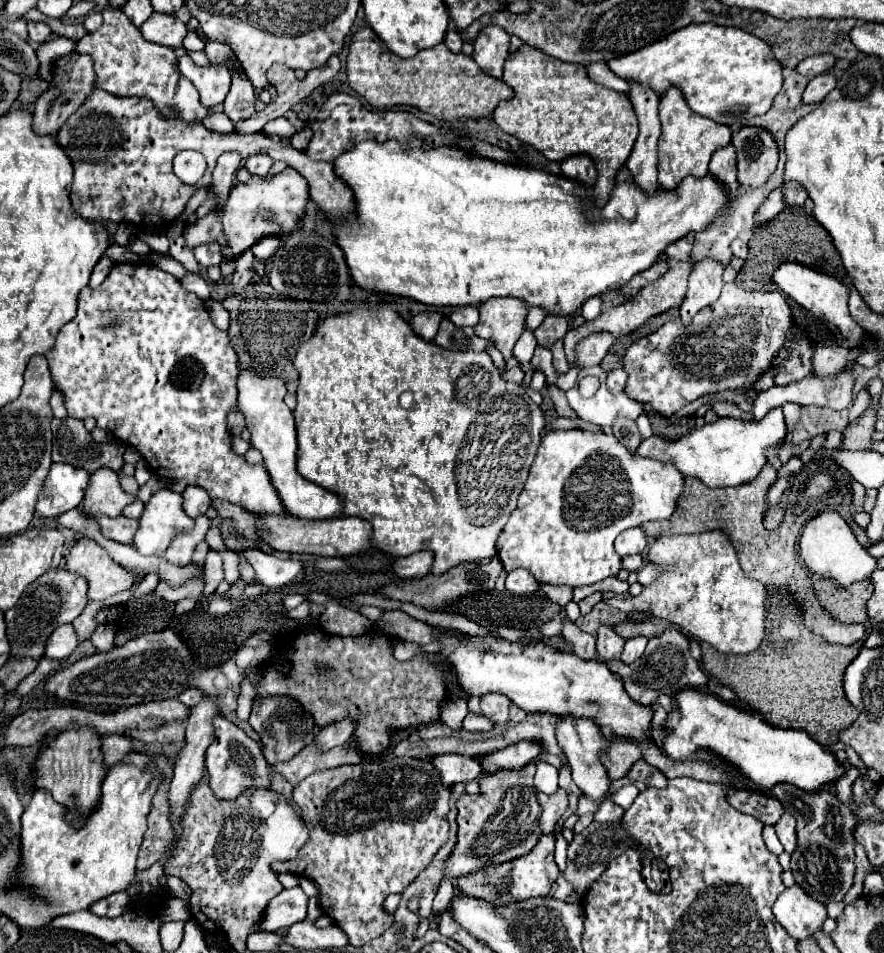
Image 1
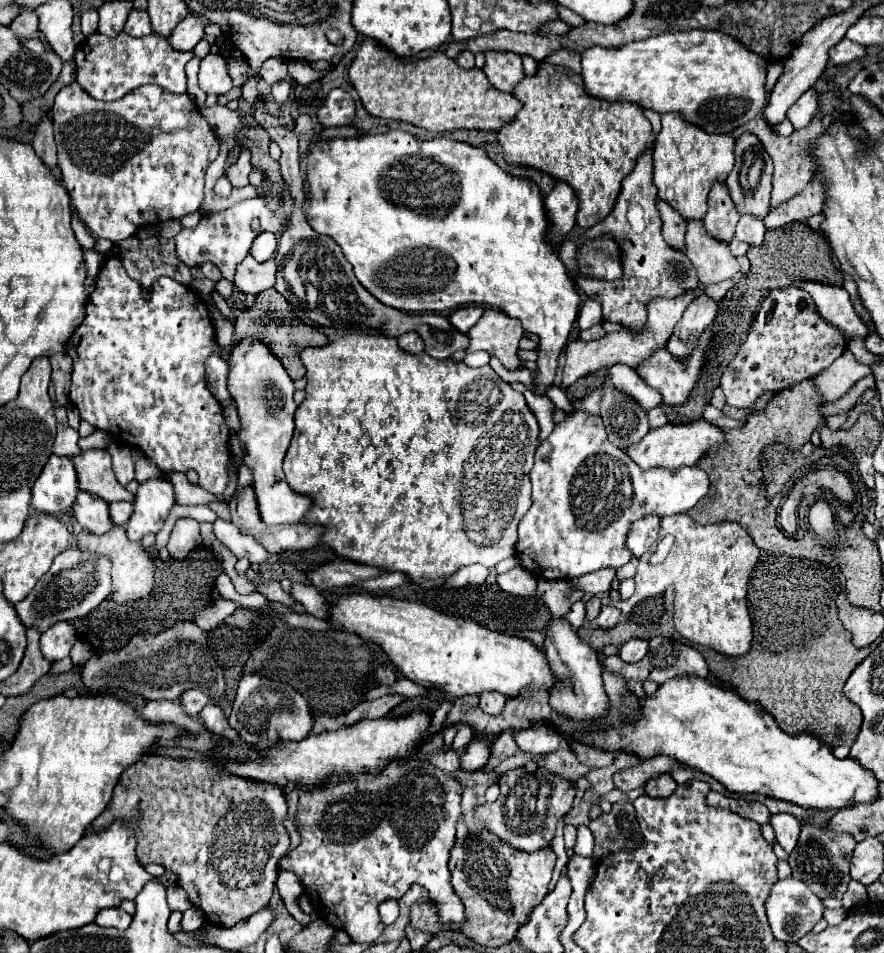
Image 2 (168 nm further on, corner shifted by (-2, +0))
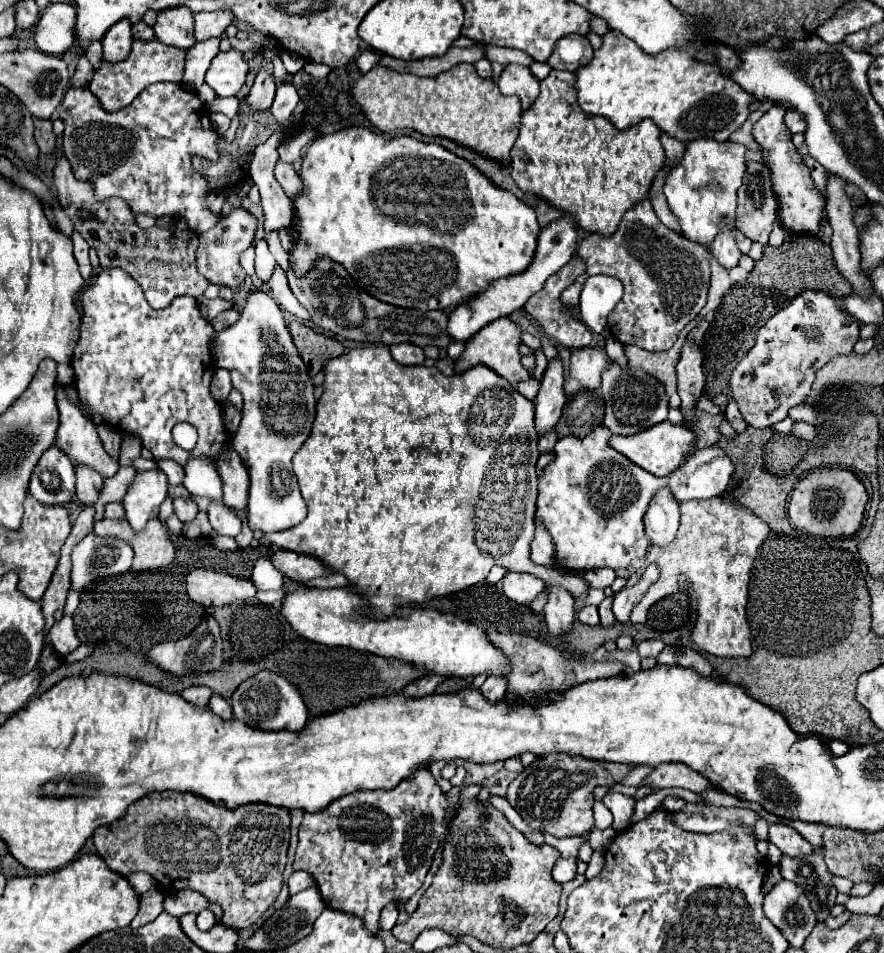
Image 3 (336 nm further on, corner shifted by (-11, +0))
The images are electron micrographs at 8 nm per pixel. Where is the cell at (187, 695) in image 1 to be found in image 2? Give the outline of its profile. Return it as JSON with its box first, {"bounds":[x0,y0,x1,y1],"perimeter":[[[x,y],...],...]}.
{"bounds":[180,690,210,716],"perimeter":[[[200,690],[184,692],[184,694],[180,696],[180,700],[182,700],[184,710],[186,710],[190,716],[198,716],[200,710],[202,710],[206,704],[210,704],[210,698],[208,698],[204,692],[200,692]]]}

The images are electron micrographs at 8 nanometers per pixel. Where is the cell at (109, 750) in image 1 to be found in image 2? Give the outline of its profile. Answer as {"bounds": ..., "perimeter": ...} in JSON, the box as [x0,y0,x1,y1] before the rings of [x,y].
{"bounds":[92,752,290,928],"perimeter":[[[150,752],[142,754],[138,762],[124,770],[110,804],[102,816],[92,822],[92,828],[106,828],[114,820],[114,812],[118,812],[118,818],[130,818],[136,812],[142,814],[136,848],[140,864],[156,862],[172,870],[178,876],[178,884],[188,892],[192,906],[200,908],[210,924],[232,928],[270,902],[278,876],[278,860],[290,850],[290,836],[284,828],[288,802],[278,786],[234,776],[206,756],[174,758]]]}

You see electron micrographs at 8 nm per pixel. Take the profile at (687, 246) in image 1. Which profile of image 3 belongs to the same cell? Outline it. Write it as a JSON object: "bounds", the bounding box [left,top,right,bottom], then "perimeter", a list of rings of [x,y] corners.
{"bounds":[649,168,681,232],"perimeter":[[[663,168],[663,170],[655,176],[655,180],[653,180],[653,184],[651,184],[649,200],[651,200],[651,204],[653,204],[653,210],[655,210],[657,218],[659,218],[667,228],[671,228],[671,230],[675,230],[675,232],[681,232],[681,230],[679,230],[679,224],[677,224],[677,218],[671,216],[671,210],[669,210],[667,200],[665,200],[665,196],[663,196],[665,178],[667,178],[667,170]]]}

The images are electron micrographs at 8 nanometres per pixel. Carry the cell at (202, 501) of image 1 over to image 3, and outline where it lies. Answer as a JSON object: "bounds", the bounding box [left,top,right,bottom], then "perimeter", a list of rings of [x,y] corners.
{"bounds":[155,460,185,486],"perimeter":[[[157,460],[155,464],[157,464],[159,470],[165,472],[165,476],[167,476],[171,486],[177,486],[177,484],[183,482],[185,472],[183,472],[183,466],[179,466],[177,462],[173,462],[173,460]]]}

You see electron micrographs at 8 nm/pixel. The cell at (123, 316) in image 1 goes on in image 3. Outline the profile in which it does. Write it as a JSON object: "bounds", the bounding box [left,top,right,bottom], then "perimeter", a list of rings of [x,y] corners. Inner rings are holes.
{"bounds":[71,268,231,466],"perimeter":[[[121,268],[99,270],[93,280],[79,292],[77,304],[81,306],[81,336],[75,346],[71,366],[75,370],[75,388],[79,398],[91,406],[91,410],[121,432],[139,434],[145,448],[153,452],[155,460],[175,460],[185,466],[189,456],[209,456],[217,460],[219,450],[231,438],[221,422],[221,406],[209,394],[209,384],[215,372],[211,360],[213,326],[203,320],[197,300],[191,296],[179,296],[165,310],[153,310],[141,286]],[[179,422],[189,422],[197,428],[199,440],[191,452],[179,448],[173,442],[171,430]]]}

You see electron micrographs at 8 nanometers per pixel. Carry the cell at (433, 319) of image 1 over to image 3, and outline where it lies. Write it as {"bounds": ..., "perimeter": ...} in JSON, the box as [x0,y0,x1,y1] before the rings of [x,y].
{"bounds":[389,344,425,366],"perimeter":[[[397,344],[397,346],[389,346],[389,350],[391,350],[393,360],[403,366],[419,366],[425,360],[423,348],[415,344]]]}

